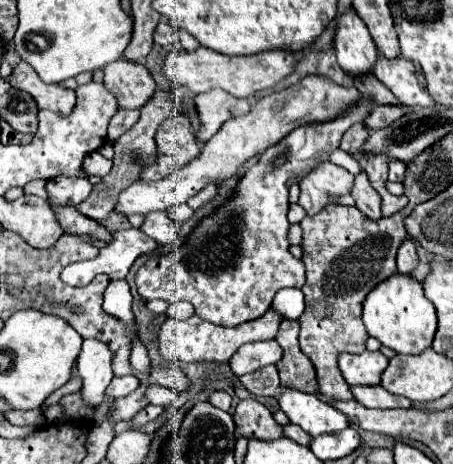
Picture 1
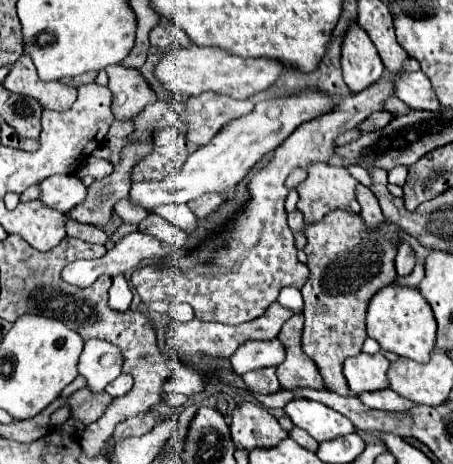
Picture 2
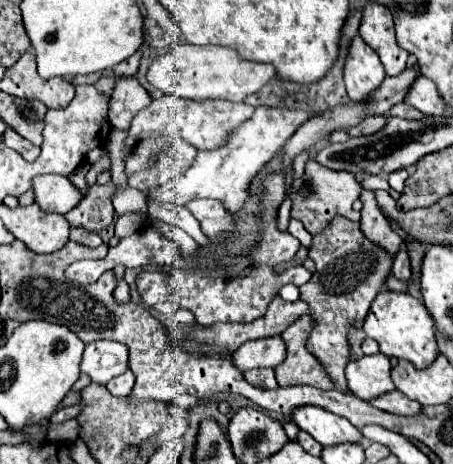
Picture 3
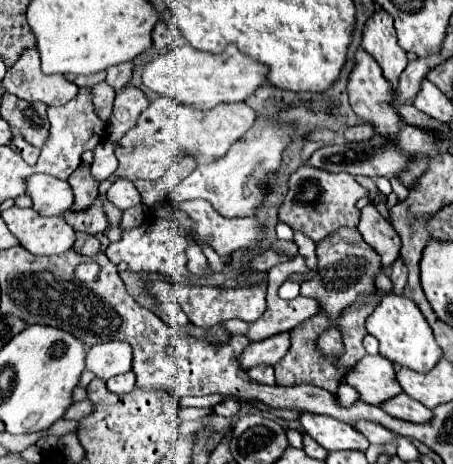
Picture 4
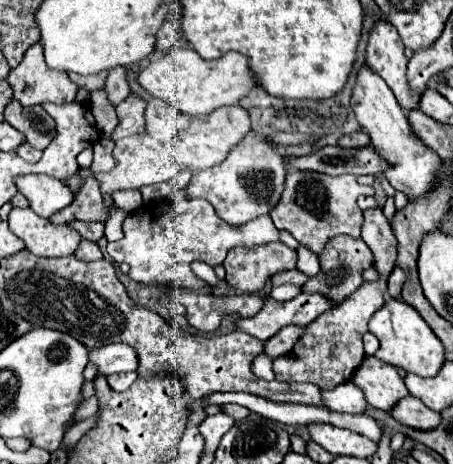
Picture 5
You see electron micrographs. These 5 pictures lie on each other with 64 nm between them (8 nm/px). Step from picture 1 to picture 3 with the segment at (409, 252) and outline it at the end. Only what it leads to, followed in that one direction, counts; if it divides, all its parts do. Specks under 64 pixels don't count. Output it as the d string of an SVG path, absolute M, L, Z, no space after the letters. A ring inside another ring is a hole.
M402 246L400 252L394 256L394 264L392 264L392 274L398 278L398 280L408 280L410 278L410 260L408 260L408 254L406 254L406 248Z

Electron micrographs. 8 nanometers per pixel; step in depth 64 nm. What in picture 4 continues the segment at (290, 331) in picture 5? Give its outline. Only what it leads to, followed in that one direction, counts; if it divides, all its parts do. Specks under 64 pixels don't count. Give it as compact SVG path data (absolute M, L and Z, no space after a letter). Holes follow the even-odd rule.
M282 332L276 336L270 336L268 340L252 342L242 352L242 366L248 370L256 364L270 364L274 366L290 348L290 332Z

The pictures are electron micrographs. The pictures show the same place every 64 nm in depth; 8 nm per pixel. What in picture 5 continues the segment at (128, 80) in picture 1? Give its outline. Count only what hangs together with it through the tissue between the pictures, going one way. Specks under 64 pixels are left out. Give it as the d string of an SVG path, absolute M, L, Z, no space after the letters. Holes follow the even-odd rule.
M128 96L122 104L118 104L116 108L116 114L118 114L118 120L120 124L116 126L114 134L112 134L112 140L120 140L120 138L126 138L126 136L134 136L134 134L142 134L144 132L144 108L146 108L146 102L142 98L136 98L136 96Z

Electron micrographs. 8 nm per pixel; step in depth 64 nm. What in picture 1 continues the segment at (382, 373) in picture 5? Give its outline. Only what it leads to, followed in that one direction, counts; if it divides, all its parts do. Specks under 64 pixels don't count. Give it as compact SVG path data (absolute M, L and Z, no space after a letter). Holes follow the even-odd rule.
M382 352L344 354L338 360L340 372L350 386L378 386L380 376L388 366L388 358Z

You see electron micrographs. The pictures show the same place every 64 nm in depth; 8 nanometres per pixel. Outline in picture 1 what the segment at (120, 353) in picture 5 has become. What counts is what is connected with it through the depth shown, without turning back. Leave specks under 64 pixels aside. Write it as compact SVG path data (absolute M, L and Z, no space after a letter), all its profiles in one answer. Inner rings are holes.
M88 338L82 344L82 352L78 356L78 364L76 370L84 380L82 386L82 396L84 402L90 406L98 406L100 402L104 402L104 390L110 384L110 380L114 378L112 372L112 352L106 344L102 344L100 340Z

